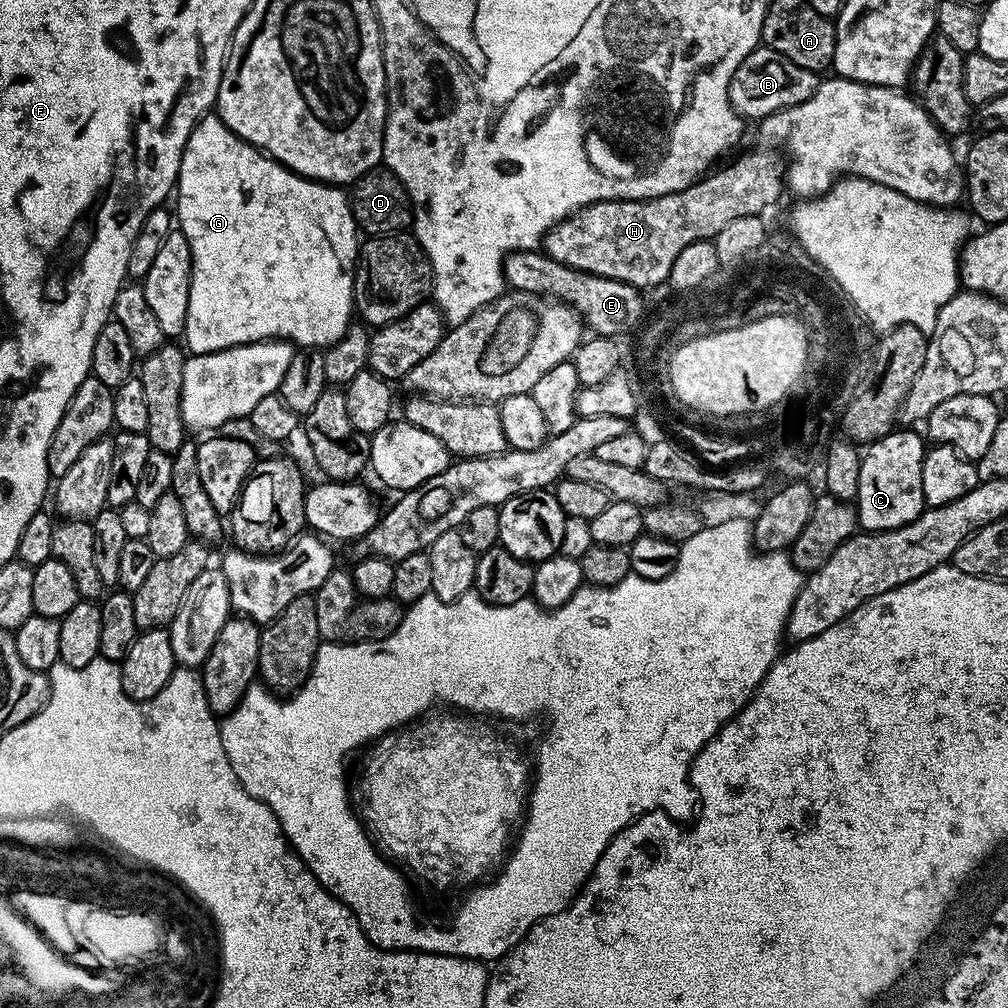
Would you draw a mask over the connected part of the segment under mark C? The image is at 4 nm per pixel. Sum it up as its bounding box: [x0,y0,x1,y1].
[854,430,926,533]

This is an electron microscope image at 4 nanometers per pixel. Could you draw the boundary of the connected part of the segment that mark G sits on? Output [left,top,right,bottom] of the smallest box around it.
[174,115,358,356]

